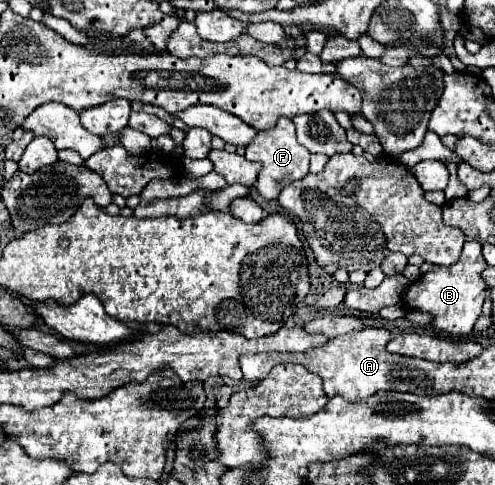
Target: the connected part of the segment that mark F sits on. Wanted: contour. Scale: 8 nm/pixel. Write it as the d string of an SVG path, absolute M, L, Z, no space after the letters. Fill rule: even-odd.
M282 117L282 119L278 119L278 123L276 123L274 129L256 133L254 141L246 147L246 159L262 163L262 169L260 169L258 179L254 183L254 187L258 189L258 193L264 199L276 199L286 185L290 185L296 179L302 179L308 173L310 151L306 151L306 147L302 147L298 143L298 139L294 135L294 123L292 123L292 119Z

